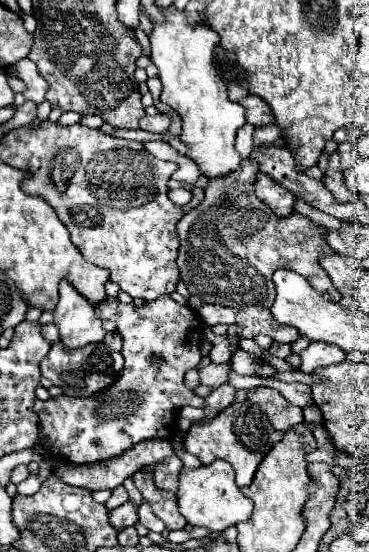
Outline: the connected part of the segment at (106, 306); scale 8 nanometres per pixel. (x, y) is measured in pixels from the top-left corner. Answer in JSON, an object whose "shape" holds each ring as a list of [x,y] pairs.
{"shape":[[[161,296],[153,302],[145,302],[143,306],[105,300],[97,306],[97,314],[103,320],[113,320],[123,338],[121,354],[125,358],[125,366],[121,374],[115,378],[109,390],[101,390],[101,394],[95,394],[93,398],[73,398],[63,394],[57,398],[49,398],[43,406],[43,412],[39,412],[41,434],[57,448],[57,452],[63,458],[67,458],[73,464],[93,464],[99,460],[121,456],[133,444],[149,438],[171,438],[175,434],[177,412],[181,408],[205,406],[205,398],[197,396],[191,388],[185,386],[185,372],[197,368],[201,362],[201,336],[203,336],[203,322],[189,306],[177,304],[171,296]]]}

